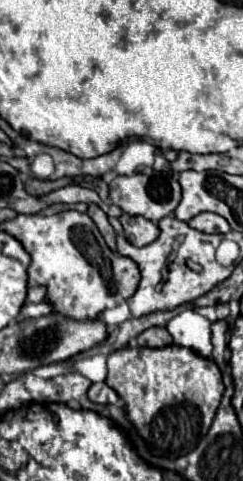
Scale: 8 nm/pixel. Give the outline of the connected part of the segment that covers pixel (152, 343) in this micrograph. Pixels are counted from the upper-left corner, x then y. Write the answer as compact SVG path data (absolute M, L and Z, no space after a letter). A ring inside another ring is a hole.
M154 326L154 328L148 328L148 330L140 332L136 340L138 340L140 346L162 348L162 346L166 346L166 344L172 342L172 336L168 334L168 330L164 326Z

